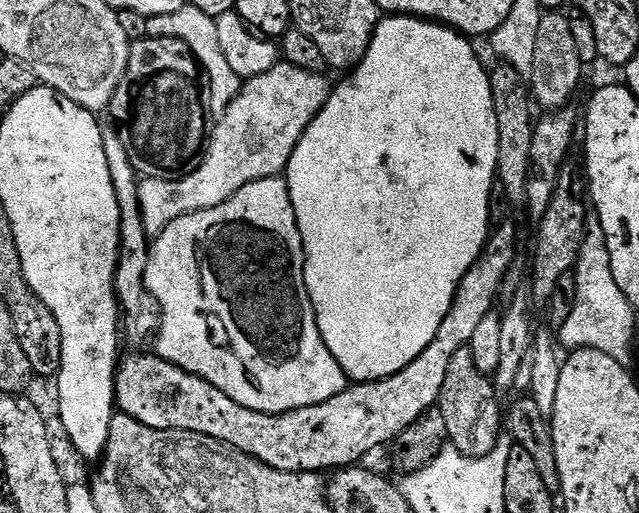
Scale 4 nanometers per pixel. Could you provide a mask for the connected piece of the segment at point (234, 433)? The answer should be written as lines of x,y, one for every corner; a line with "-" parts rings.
504,223
500,228
489,234
484,250
470,265
470,269
458,281
458,289
454,293
454,301
430,345
410,361
398,373
394,373
385,379
375,379
373,383
356,383
349,385
338,397
330,397
330,401
322,401
318,405
310,405
306,409
294,409
281,415
270,413
258,413
254,409
246,409
246,405
238,405
222,389
210,385
206,380
183,371
178,365
166,361
161,355
149,353
149,355
125,354
119,360
116,368
116,405
123,414
142,421
142,425
150,425
150,429
162,429
163,431
189,431
206,437
214,437
214,441
222,441
258,461
262,461
267,467
273,467
279,471
314,471
317,473
335,473
342,467
357,466
371,451
379,447
387,448
392,440
397,439
418,417
433,410
440,402
442,393
442,381
446,381
446,369
467,348
470,337
474,337
477,326
482,317
493,314
496,298
501,298
504,278
508,271
517,262
516,259
516,227
512,223

